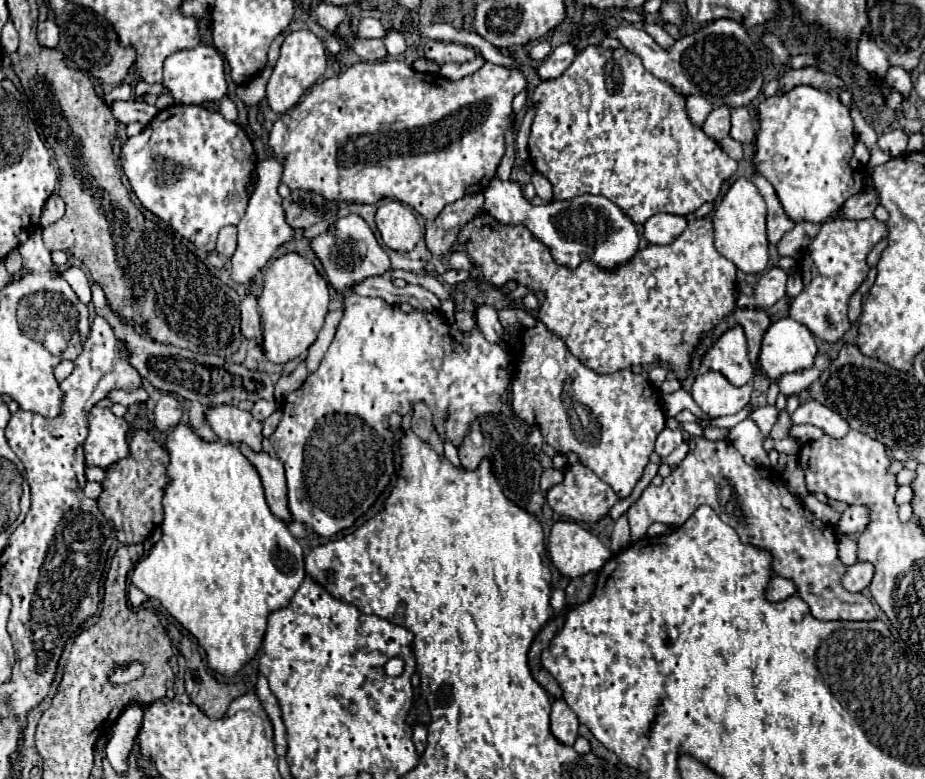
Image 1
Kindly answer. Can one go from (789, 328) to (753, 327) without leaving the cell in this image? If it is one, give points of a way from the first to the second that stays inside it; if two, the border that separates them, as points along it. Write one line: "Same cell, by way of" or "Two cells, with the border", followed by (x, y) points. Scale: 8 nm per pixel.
Two cells, with the border (758, 371), (757, 355), (760, 353), (761, 339), (764, 337), (764, 332), (768, 330), (770, 324), (772, 324), (774, 319)

